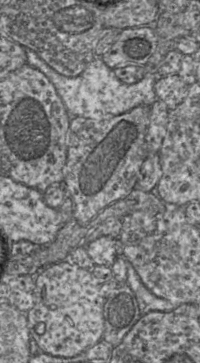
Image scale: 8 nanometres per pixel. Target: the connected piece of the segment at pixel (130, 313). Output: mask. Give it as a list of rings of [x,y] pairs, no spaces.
[[[127,283],[119,284],[118,288],[105,299],[103,317],[102,339],[115,347],[141,317],[135,293]]]

